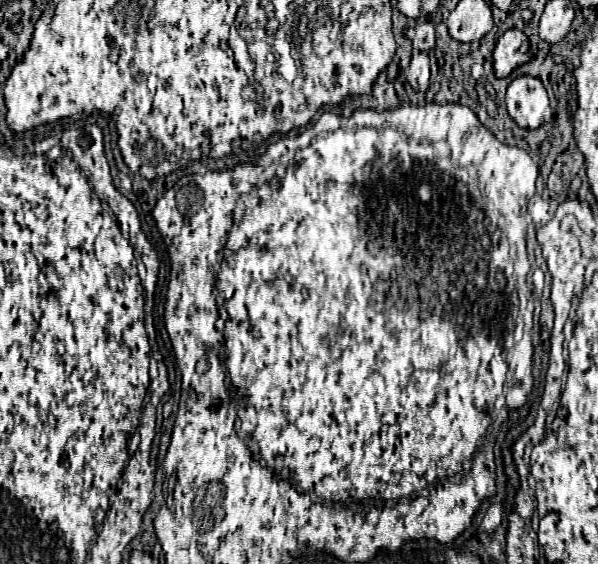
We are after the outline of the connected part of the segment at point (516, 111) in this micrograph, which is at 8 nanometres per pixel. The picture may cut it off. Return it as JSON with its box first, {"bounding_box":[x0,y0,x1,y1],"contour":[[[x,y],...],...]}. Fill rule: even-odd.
{"bounding_box":[507,76,551,128],"contour":[[[521,76],[507,86],[507,110],[509,116],[521,128],[539,128],[551,120],[551,108],[547,90],[539,78]]]}

